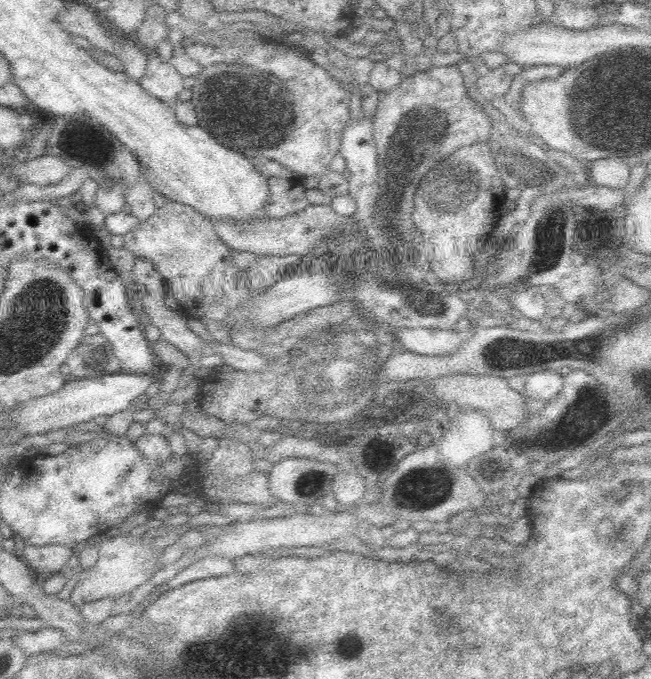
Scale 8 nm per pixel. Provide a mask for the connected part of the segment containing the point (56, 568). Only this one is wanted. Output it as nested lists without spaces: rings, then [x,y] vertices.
[[[25,544],[23,555],[30,562],[36,576],[49,576],[61,572],[73,553],[72,548],[66,544],[48,544],[46,546]]]

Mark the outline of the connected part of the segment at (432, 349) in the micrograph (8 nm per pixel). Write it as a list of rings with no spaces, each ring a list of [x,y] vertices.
[[[398,328],[390,332],[396,332],[402,348],[416,354],[442,356],[455,351],[462,342],[460,334],[440,328]]]

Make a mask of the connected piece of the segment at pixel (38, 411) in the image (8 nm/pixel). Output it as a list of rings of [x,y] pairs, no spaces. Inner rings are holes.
[[[118,372],[98,375],[96,378],[68,379],[58,392],[24,404],[16,414],[16,420],[12,420],[12,428],[20,429],[25,435],[38,434],[68,428],[80,422],[92,422],[96,416],[112,416],[126,410],[136,397],[145,394],[154,378],[156,375],[152,372]]]

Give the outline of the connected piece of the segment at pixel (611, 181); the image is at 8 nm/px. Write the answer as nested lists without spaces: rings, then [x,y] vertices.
[[[623,157],[599,158],[592,161],[588,182],[596,186],[624,188],[629,183],[631,167]]]

